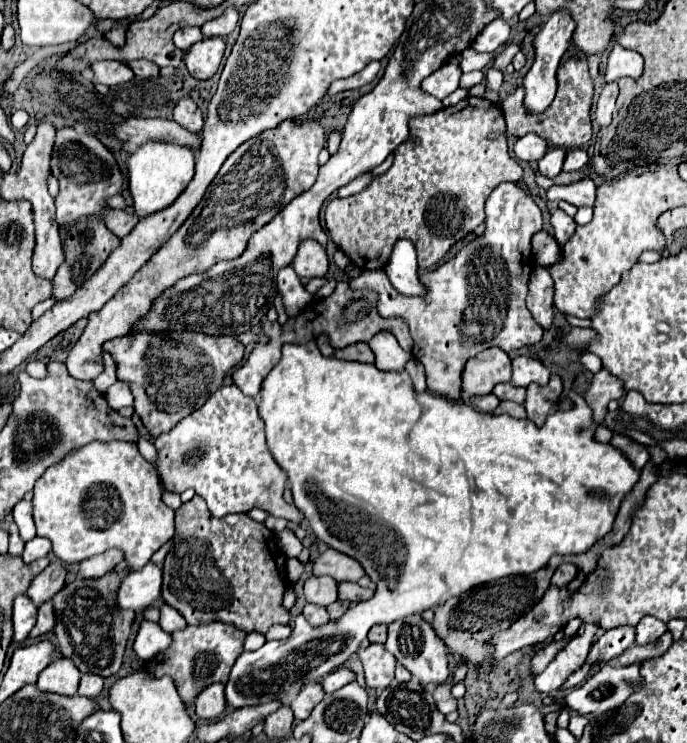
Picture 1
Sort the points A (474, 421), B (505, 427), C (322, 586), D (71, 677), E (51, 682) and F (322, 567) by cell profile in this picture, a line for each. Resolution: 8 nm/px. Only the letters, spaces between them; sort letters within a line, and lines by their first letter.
A B
C
D E
F

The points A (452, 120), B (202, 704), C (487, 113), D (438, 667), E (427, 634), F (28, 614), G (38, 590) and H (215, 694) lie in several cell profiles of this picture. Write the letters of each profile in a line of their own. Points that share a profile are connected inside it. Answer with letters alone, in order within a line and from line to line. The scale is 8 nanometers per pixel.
A C
B H
D E
F
G

